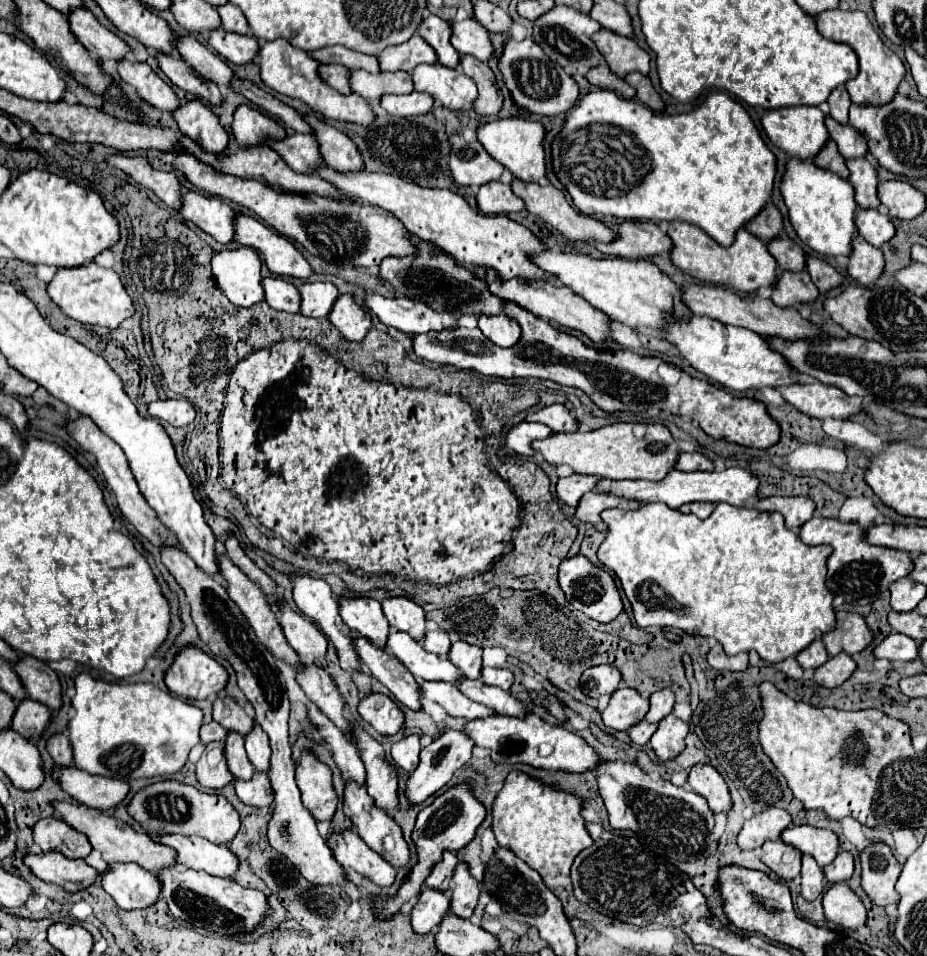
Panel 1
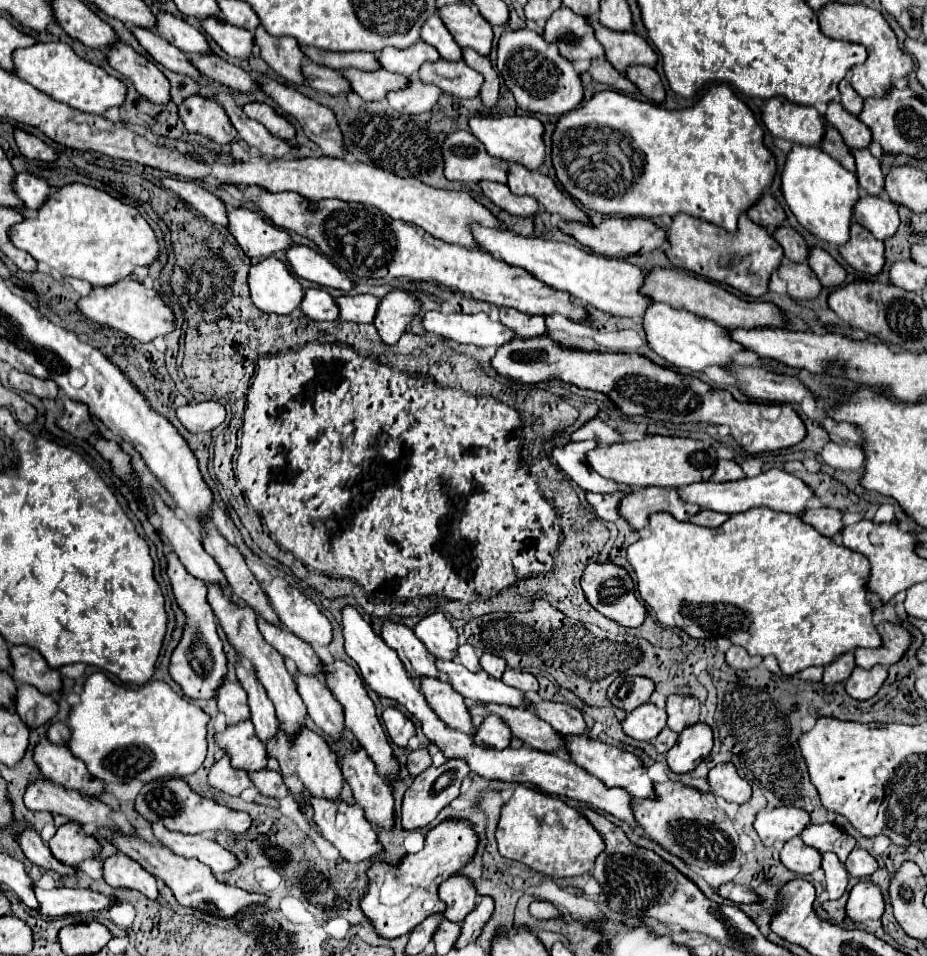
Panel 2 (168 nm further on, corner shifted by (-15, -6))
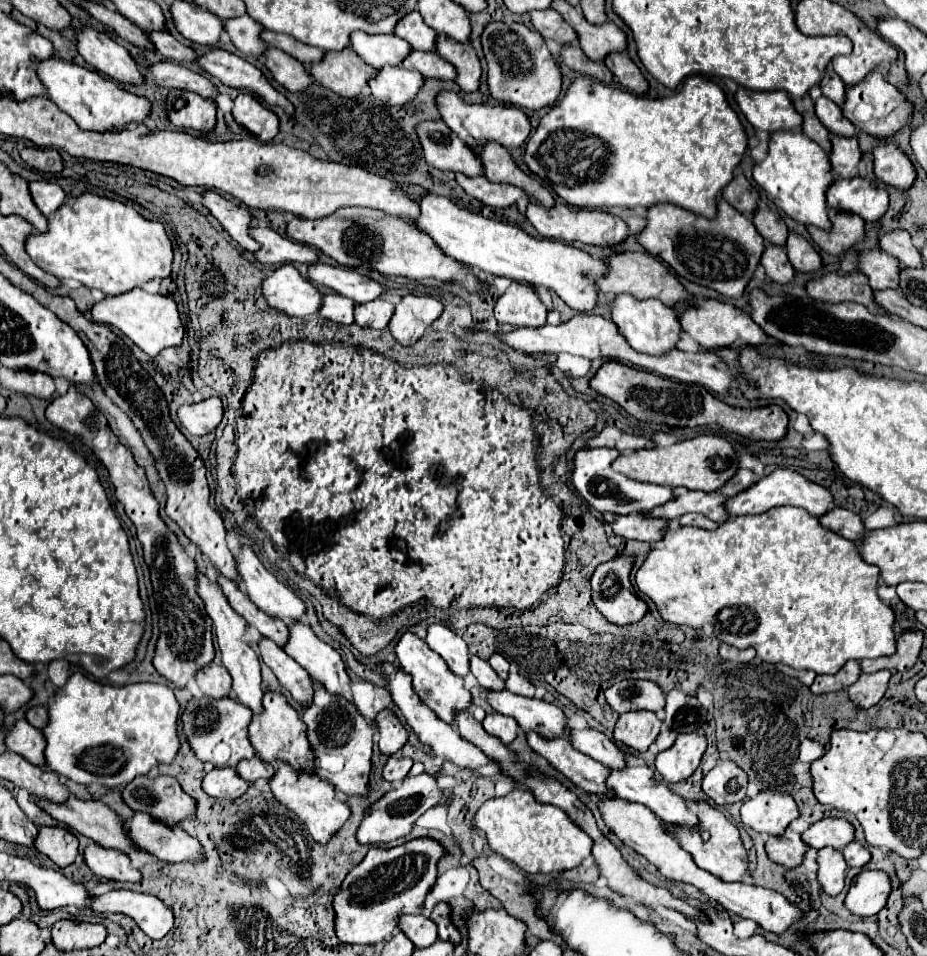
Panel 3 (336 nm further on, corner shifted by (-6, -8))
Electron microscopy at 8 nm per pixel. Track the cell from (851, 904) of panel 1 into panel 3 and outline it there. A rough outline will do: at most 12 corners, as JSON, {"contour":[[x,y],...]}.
{"contour":[[863,869],[845,907],[859,917],[879,913],[891,893],[883,871]]}

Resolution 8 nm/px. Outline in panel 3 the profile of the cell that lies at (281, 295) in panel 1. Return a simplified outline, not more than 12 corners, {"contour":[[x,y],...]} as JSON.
{"contour":[[331,293],[323,297],[319,317],[351,325],[355,301]]}

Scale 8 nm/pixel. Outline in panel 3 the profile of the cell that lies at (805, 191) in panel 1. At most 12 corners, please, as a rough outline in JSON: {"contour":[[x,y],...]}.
{"contour":[[799,129],[771,135],[755,183],[793,221],[831,231],[831,161]]}

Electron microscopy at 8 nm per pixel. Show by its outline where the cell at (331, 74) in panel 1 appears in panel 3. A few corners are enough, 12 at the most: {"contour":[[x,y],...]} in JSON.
{"contour":[[269,47],[265,65],[287,91],[313,83],[301,61]]}

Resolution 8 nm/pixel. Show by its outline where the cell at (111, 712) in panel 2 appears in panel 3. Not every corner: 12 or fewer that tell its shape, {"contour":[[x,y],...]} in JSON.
{"contour":[[73,673],[47,765],[119,787],[179,753],[173,691]]}

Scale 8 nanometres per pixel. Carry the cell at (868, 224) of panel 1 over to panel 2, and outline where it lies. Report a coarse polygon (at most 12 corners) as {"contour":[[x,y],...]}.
{"contour":[[860,195],[852,219],[876,239],[898,229],[888,197]]}

